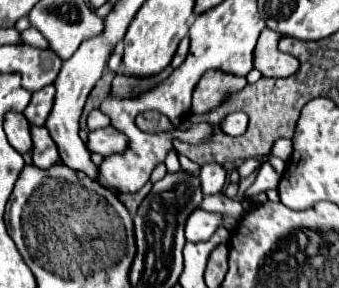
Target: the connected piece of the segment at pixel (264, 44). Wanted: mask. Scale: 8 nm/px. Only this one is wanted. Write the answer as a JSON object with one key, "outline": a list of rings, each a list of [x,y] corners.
{"outline":[[[263,29],[254,50],[254,67],[257,67],[263,77],[291,77],[299,69],[299,61],[293,55],[281,53],[277,49],[277,39],[281,35]]]}

